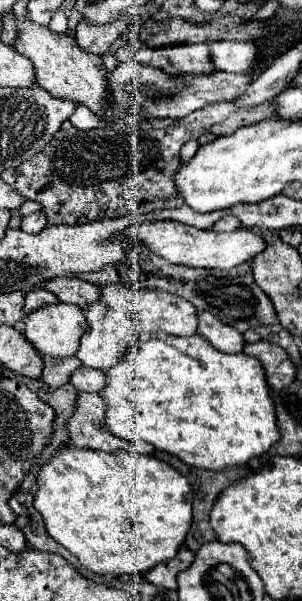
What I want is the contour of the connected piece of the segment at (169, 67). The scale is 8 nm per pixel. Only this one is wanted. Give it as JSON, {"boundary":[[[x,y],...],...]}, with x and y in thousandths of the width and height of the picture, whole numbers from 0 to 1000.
{"boundary":[[[566,75],[566,82],[454,82],[434,98],[467,108],[533,115],[560,125],[692,125],[712,121],[699,105],[699,78],[672,75]]]}

